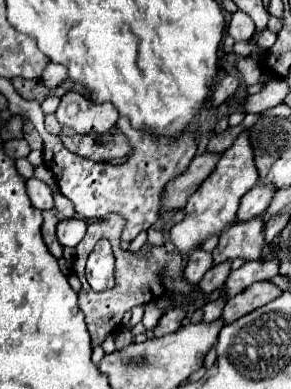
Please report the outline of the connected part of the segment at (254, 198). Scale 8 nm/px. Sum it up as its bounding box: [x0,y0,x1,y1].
[237,185,275,223]

